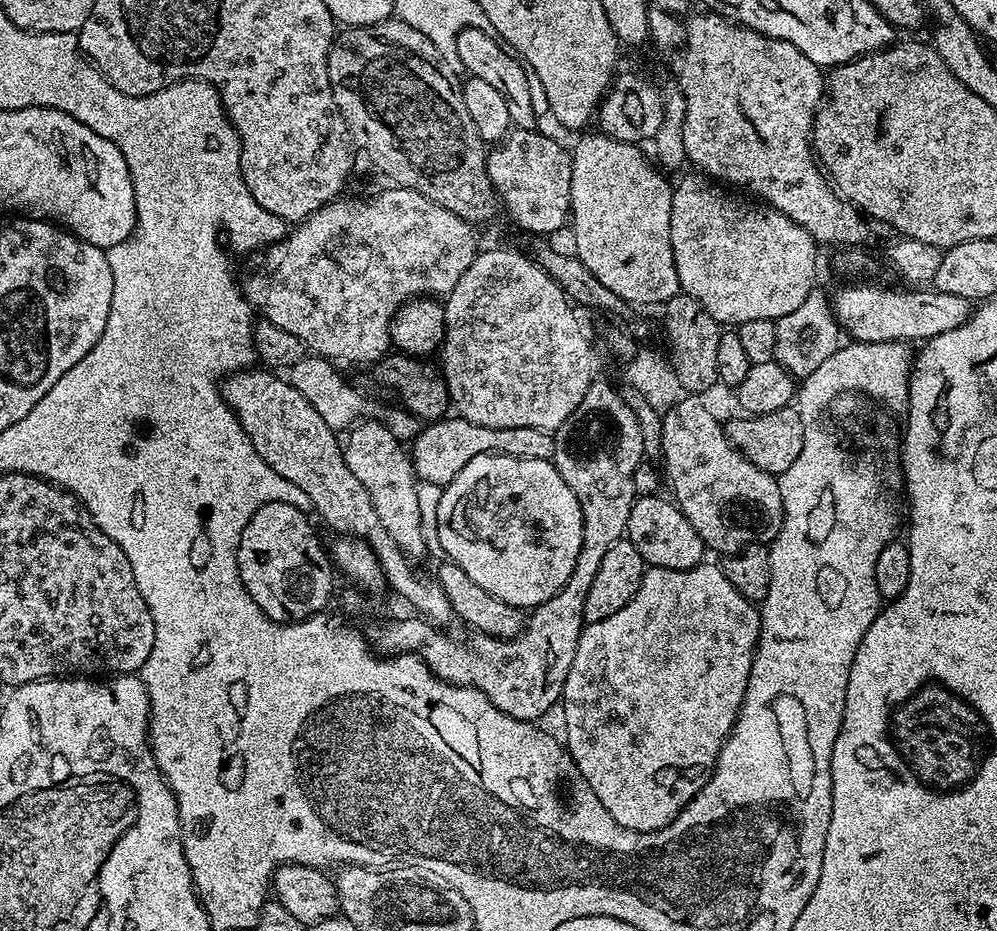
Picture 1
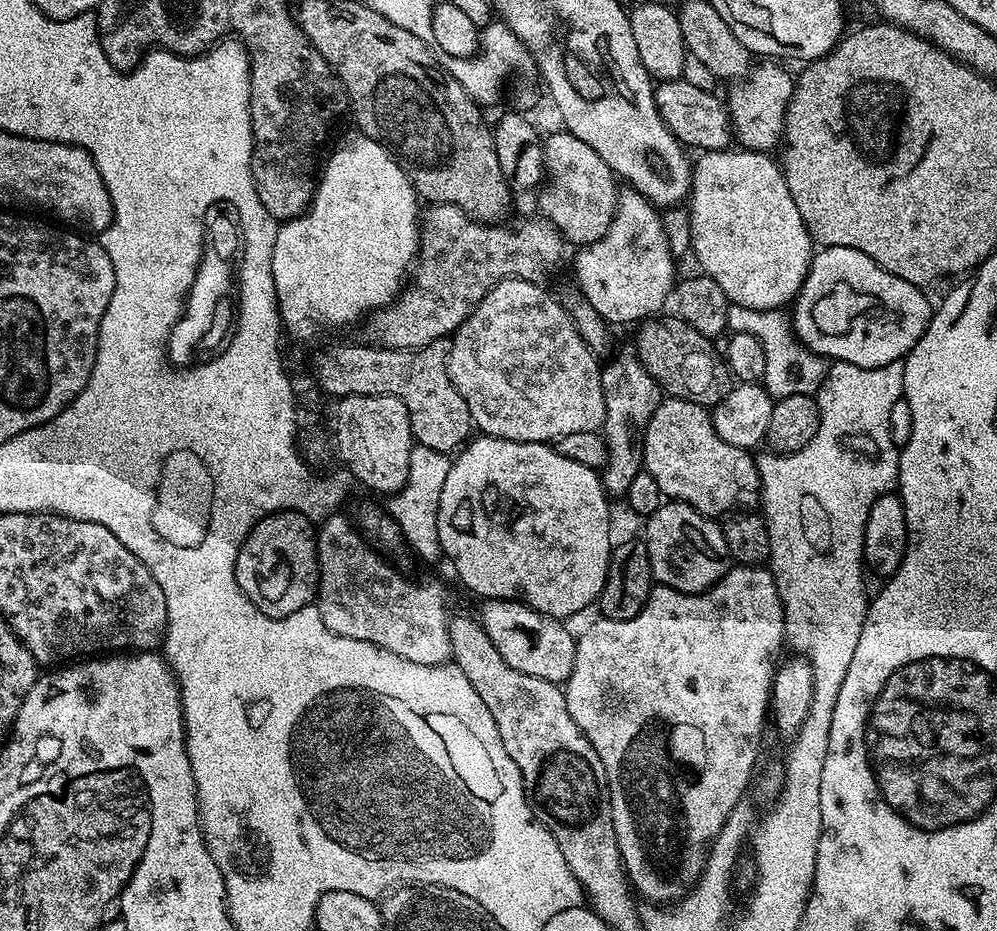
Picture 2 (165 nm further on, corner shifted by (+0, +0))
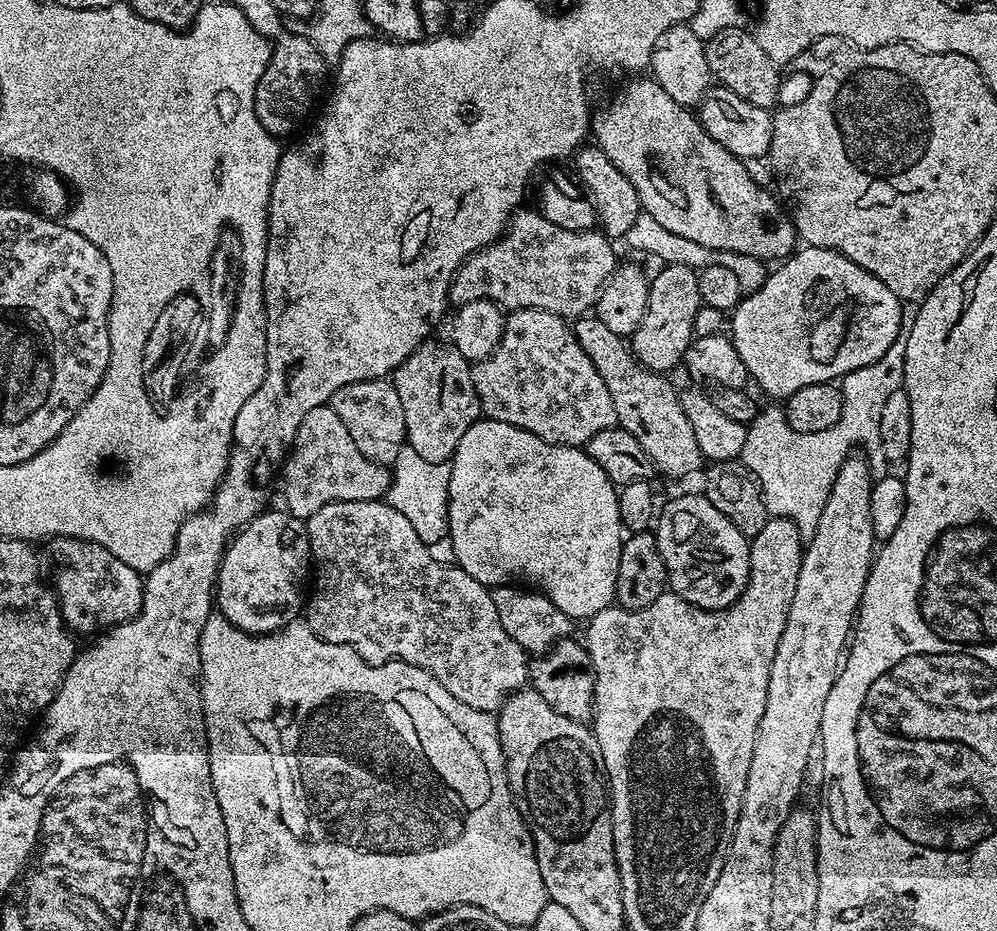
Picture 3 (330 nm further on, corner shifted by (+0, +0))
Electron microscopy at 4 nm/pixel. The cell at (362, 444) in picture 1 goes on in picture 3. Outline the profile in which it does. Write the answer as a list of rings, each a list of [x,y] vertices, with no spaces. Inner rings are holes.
[[[391,379],[350,382],[350,386],[334,390],[330,406],[334,414],[342,418],[346,430],[350,430],[350,438],[354,438],[358,450],[362,450],[370,462],[389,466],[395,464],[398,454],[406,446],[408,427],[402,414],[402,398],[398,398],[398,390]]]

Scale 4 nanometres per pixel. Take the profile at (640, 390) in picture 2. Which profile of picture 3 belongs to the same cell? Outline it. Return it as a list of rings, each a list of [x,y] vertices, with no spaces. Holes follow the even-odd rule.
[[[666,264],[662,274],[649,283],[646,314],[642,314],[642,322],[630,337],[630,347],[639,364],[661,374],[671,373],[671,368],[679,369],[694,339],[692,327],[700,312],[702,305],[698,294],[698,272],[686,266]]]

